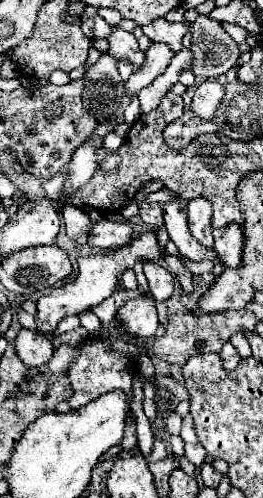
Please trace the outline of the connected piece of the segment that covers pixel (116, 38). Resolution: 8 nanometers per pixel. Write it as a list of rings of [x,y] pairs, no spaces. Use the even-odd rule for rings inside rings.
[[[114,26],[112,28],[112,34],[106,38],[110,48],[108,48],[108,54],[112,54],[116,60],[130,60],[134,64],[134,70],[142,66],[144,62],[144,52],[138,48],[138,42],[134,38],[134,34],[130,32],[124,32],[122,28]]]

